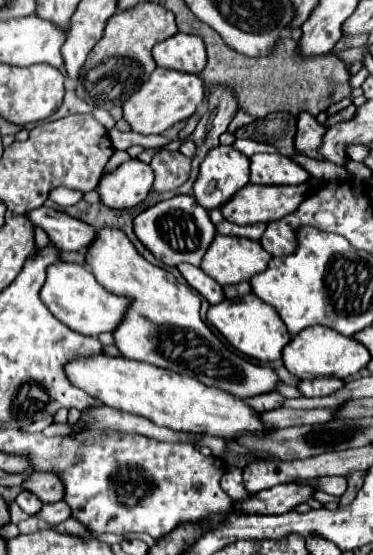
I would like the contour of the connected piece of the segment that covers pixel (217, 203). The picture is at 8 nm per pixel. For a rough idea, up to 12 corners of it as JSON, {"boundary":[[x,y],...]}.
{"boundary":[[231,145],[207,153],[193,185],[219,209],[249,183],[249,157]]}

